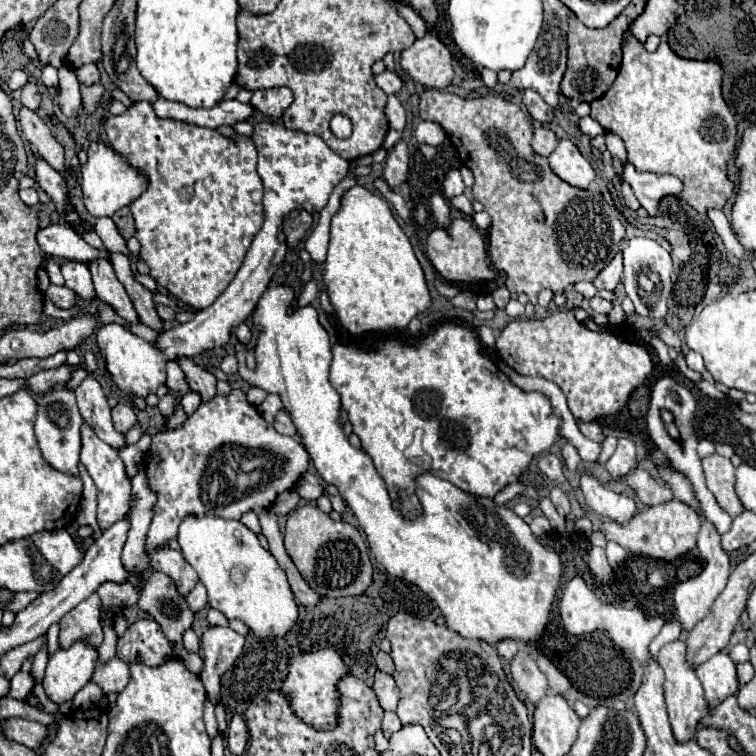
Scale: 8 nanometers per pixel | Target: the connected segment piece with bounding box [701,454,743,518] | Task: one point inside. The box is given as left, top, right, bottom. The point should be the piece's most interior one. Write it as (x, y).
(719, 472)

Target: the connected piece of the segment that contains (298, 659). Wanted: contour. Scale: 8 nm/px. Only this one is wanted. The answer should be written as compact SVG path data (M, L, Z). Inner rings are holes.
M333 648L303 652L291 658L289 674L283 680L281 692L289 700L293 714L301 722L305 722L307 726L319 732L327 732L327 730L333 730L339 722L339 706L341 706L339 682L347 676L347 672L349 672L349 666L343 662L343 656Z

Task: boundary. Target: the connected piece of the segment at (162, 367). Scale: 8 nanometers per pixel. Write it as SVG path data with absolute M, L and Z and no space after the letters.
M259 122L255 124L255 132L251 136L257 152L257 174L263 182L263 208L265 208L265 222L263 228L253 238L245 262L239 268L233 282L227 290L207 308L199 310L189 322L169 328L157 336L155 342L147 342L119 324L105 324L97 330L97 342L101 354L105 356L107 370L111 380L117 384L119 390L135 396L147 396L157 392L161 384L167 380L167 362L179 358L193 358L205 350L223 346L233 326L245 322L253 312L257 300L267 288L267 282L273 278L275 270L285 258L287 242L283 232L283 220L293 210L305 210L309 214L321 212L327 204L333 188L347 176L349 162L339 158L319 136L305 134L297 130L289 130L277 122Z

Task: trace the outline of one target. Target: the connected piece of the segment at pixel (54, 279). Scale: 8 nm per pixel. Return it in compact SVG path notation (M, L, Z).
M50 257L47 260L46 270L52 284L63 286L65 281L62 276L60 265L54 262Z

